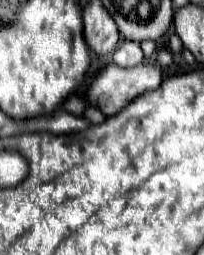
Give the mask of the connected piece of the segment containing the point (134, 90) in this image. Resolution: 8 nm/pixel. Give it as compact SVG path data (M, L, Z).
M141 63L129 69L109 65L89 87L87 97L91 105L97 105L105 115L117 115L139 95L153 91L161 85L163 71L155 63Z

